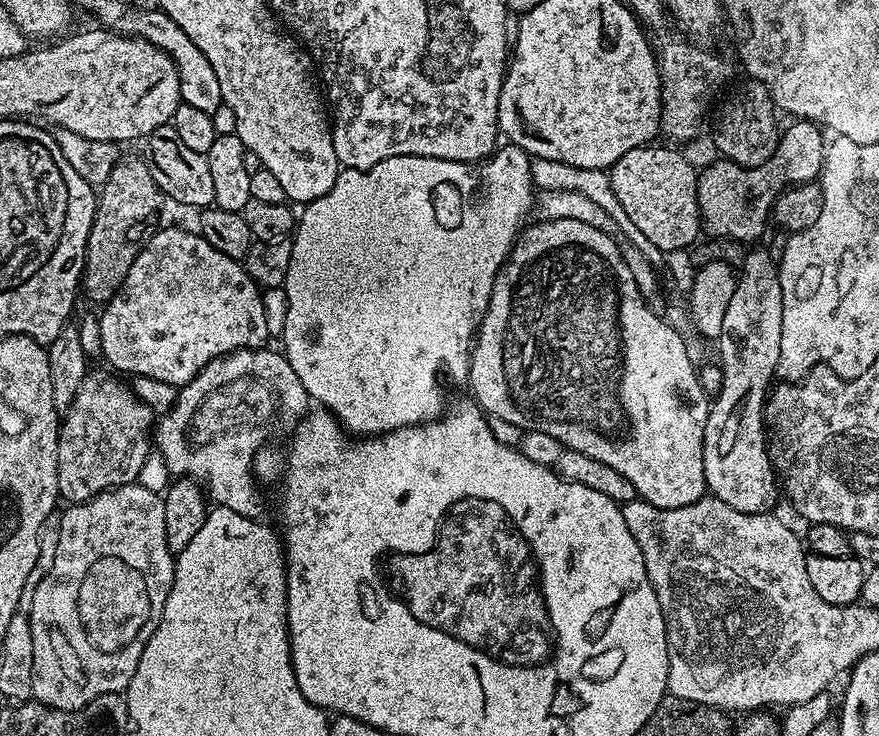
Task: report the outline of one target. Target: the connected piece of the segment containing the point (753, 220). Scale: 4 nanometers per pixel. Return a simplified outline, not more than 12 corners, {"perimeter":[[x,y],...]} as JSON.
{"perimeter":[[799,118],[772,156],[699,173],[703,231],[756,240],[787,189],[815,181],[820,125]]}

